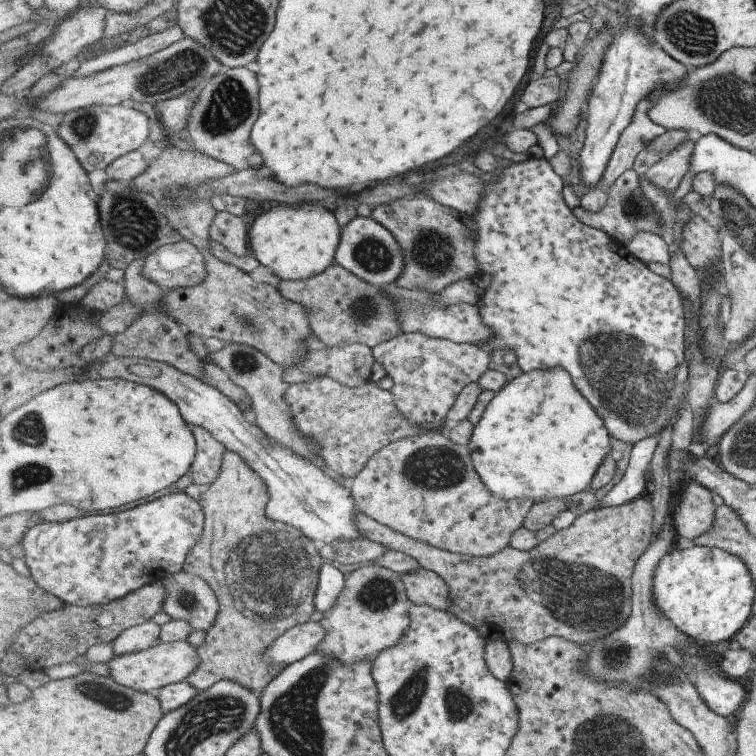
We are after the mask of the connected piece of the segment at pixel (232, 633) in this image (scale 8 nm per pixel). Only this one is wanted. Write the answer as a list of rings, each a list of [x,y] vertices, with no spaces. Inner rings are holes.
[[[226,449],[225,457],[222,460],[222,472],[219,473],[218,479],[209,488],[202,490],[200,502],[205,510],[206,529],[203,533],[203,540],[199,541],[194,549],[190,552],[186,558],[186,565],[184,570],[188,573],[195,573],[200,577],[203,577],[214,588],[214,591],[218,595],[218,601],[220,602],[220,611],[218,612],[217,620],[214,622],[212,629],[209,631],[205,644],[198,647],[198,651],[201,657],[199,668],[191,674],[187,680],[200,691],[210,689],[215,683],[221,682],[225,679],[233,679],[236,683],[242,684],[250,691],[257,693],[261,696],[262,692],[274,681],[274,678],[281,674],[286,666],[278,668],[277,665],[272,665],[269,661],[265,660],[264,652],[266,653],[272,644],[289,629],[296,627],[297,625],[304,625],[309,623],[311,616],[315,614],[316,607],[316,590],[318,589],[320,570],[327,561],[321,558],[319,554],[320,545],[315,542],[314,538],[307,537],[299,528],[289,526],[287,523],[281,521],[274,521],[266,511],[268,502],[270,501],[271,493],[268,489],[267,483],[260,477],[260,474],[254,470],[251,465],[248,465],[246,458],[236,453],[235,451]]]

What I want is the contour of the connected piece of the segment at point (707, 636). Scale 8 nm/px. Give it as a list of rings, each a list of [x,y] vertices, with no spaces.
[[[694,545],[684,550],[674,549],[659,561],[658,568],[655,569],[652,600],[656,607],[681,632],[700,645],[706,642],[719,644],[741,632],[751,614],[753,597],[754,588],[743,561],[737,555],[717,547]]]

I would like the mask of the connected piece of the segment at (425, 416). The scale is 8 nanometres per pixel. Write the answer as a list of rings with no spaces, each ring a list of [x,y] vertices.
[[[401,333],[372,350],[376,362],[394,378],[391,391],[398,409],[419,425],[446,419],[463,389],[477,383],[489,370],[491,362],[489,352],[475,344],[434,339],[423,333]]]

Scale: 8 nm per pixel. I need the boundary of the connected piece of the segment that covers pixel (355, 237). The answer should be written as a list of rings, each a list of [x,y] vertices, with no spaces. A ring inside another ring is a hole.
[[[357,215],[342,228],[342,244],[335,255],[335,263],[344,266],[365,282],[382,287],[395,283],[404,273],[405,255],[397,237],[383,223],[371,216]]]

